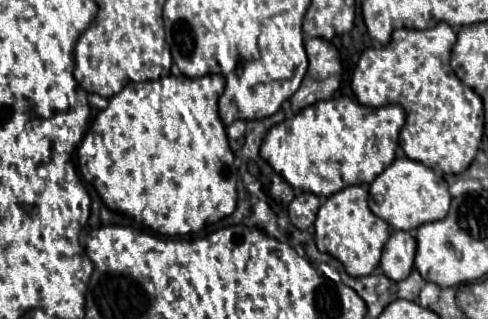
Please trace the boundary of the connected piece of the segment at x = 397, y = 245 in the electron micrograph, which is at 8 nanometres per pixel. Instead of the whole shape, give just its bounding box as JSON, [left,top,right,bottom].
[381,231,417,281]

